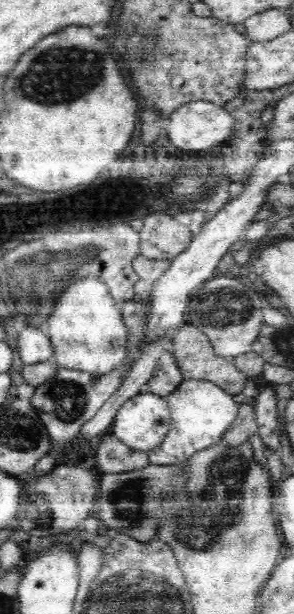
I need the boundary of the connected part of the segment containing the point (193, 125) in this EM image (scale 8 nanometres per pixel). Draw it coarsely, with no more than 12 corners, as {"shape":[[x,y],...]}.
{"shape":[[206,100],[169,116],[168,137],[183,150],[220,145],[234,118]]}

